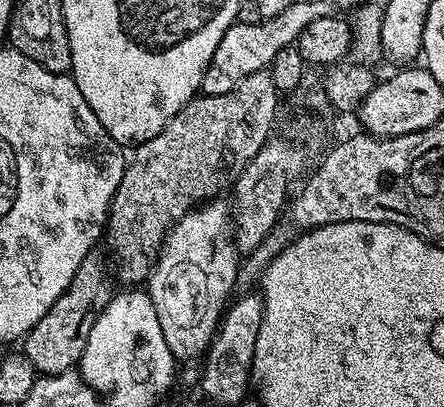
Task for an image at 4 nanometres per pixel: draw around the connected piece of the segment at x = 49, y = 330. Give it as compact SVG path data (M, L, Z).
M90 250L83 264L79 264L63 296L59 296L59 300L51 304L43 320L39 320L39 324L35 324L23 339L25 359L33 365L38 375L62 374L73 370L80 363L83 348L87 348L87 336L91 336L91 328L97 316L103 312L103 308L107 308L114 296L115 278L111 273L110 263L109 266L105 263L106 255L101 255L99 250Z

